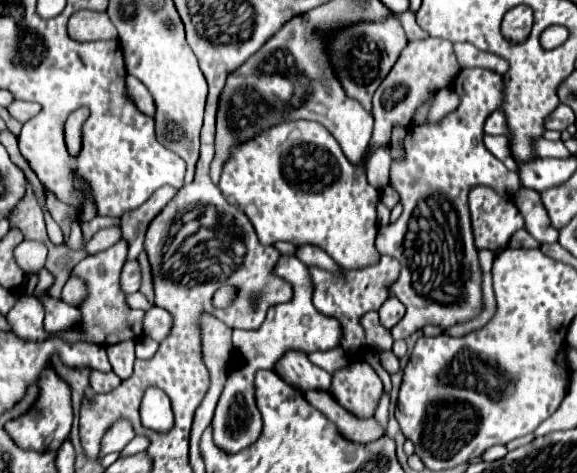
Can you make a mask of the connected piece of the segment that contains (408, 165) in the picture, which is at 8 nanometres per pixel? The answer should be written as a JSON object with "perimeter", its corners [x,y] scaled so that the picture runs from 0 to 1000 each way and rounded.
{"perimeter":[[[808,144],[808,148],[797,148],[797,156],[783,169],[780,178],[780,190],[794,199],[797,207],[797,220],[790,233],[783,233],[780,241],[773,241],[763,258],[752,258],[752,262],[735,262],[735,266],[714,266],[704,296],[700,296],[700,330],[690,334],[690,338],[679,338],[679,355],[676,355],[676,397],[683,397],[690,410],[693,410],[693,427],[700,436],[697,444],[697,457],[683,469],[683,474],[672,474],[669,482],[659,482],[655,490],[655,503],[652,503],[652,524],[662,533],[662,537],[672,537],[672,541],[683,541],[693,558],[697,558],[697,575],[693,575],[693,592],[679,605],[679,622],[686,630],[697,634],[697,643],[704,647],[704,668],[676,698],[679,715],[683,719],[704,719],[707,710],[714,710],[721,698],[731,698],[735,689],[742,685],[752,685],[752,689],[763,689],[766,698],[769,693],[780,693],[794,681],[811,681],[818,672],[825,672],[835,651],[839,651],[839,638],[835,638],[835,567],[832,567],[832,550],[828,550],[828,524],[821,516],[821,490],[818,490],[818,465],[815,465],[815,440],[811,440],[811,410],[821,393],[846,393],[853,402],[860,402],[867,414],[873,419],[884,419],[891,406],[901,402],[901,376],[898,368],[884,364],[856,326],[849,326],[835,300],[839,292],[839,258],[842,249],[867,224],[867,195],[870,195],[870,161],[853,152],[853,148],[839,148],[839,144]]]}

